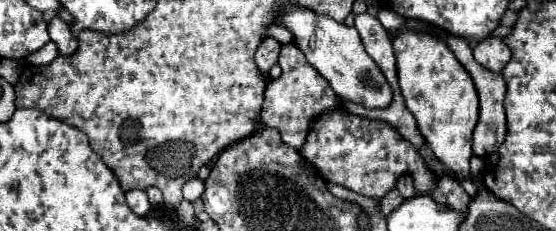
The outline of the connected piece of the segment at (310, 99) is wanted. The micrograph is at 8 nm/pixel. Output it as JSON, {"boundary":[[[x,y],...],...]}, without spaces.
{"boundary":[[[283,44],[281,54],[279,54],[279,66],[281,66],[281,76],[277,80],[269,80],[267,90],[265,90],[265,100],[261,108],[261,122],[269,128],[277,128],[281,132],[281,138],[285,144],[301,150],[309,128],[313,120],[319,114],[325,112],[335,112],[343,110],[343,102],[337,98],[329,82],[307,62],[303,52],[293,46],[293,44]]]}

